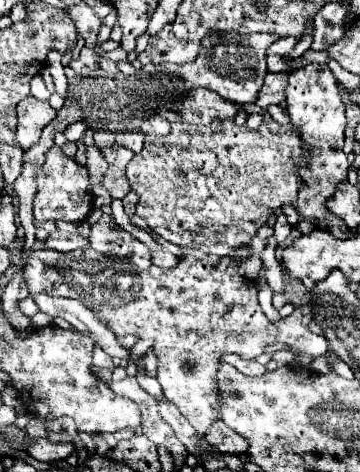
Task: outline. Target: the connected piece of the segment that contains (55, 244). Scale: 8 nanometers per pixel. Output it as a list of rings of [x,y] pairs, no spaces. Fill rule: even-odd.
[[[53,232],[45,240],[45,246],[57,252],[73,252],[77,248],[87,248],[89,242],[81,238],[79,234],[67,234],[67,232]]]

